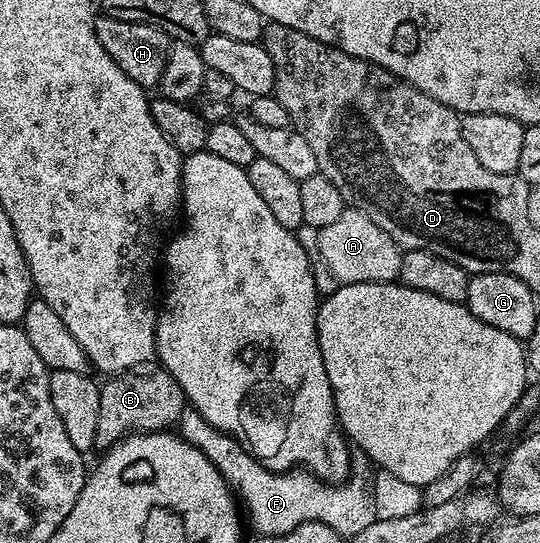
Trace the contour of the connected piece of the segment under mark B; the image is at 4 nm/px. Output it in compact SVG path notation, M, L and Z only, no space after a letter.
M136 369L105 378L100 383L100 404L98 405L98 433L96 447L107 449L120 442L125 435L166 431L179 424L186 400L178 381L163 369Z

